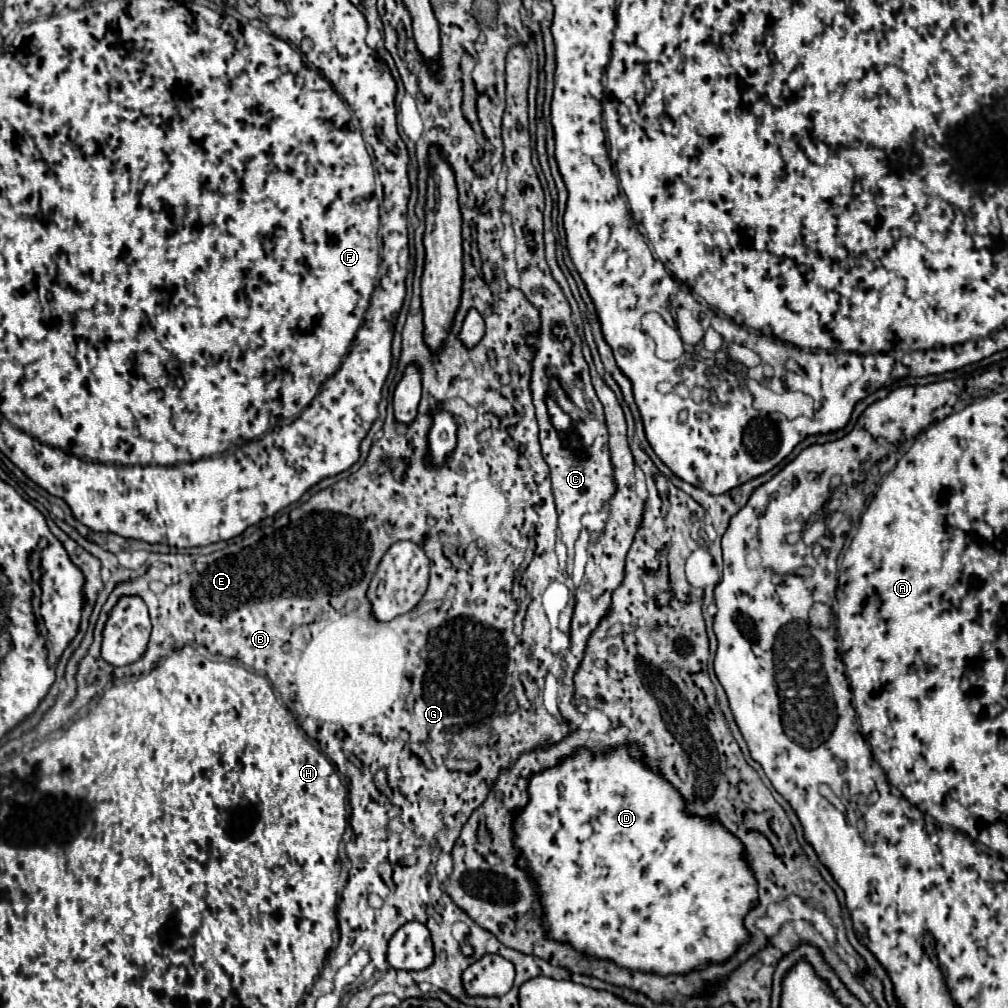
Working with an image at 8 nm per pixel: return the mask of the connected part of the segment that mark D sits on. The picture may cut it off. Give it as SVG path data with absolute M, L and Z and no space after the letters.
M617 745L593 753L591 749L583 747L577 749L571 757L559 761L559 765L551 769L543 769L531 775L527 785L529 801L523 809L515 811L513 829L515 829L515 847L519 849L519 867L527 869L535 881L535 889L539 889L539 901L543 901L543 925L547 925L547 937L551 941L569 943L575 951L597 957L609 959L623 969L657 973L657 975L687 975L695 969L705 969L711 963L725 963L741 945L749 941L749 931L743 925L745 915L757 905L757 881L751 873L749 861L745 857L743 843L733 833L727 833L721 821L713 817L695 817L687 813L687 803L679 797L679 791L655 773L647 763L639 761L643 753L637 745Z

